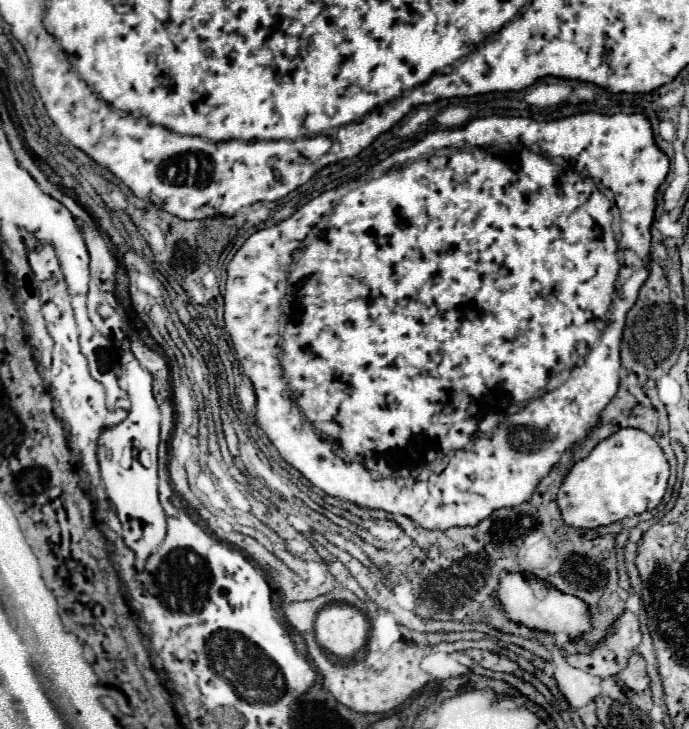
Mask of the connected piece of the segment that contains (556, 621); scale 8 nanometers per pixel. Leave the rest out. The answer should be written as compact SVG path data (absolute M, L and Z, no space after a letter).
M506 573L496 589L496 601L510 621L524 625L534 631L544 631L550 635L566 635L568 639L578 639L592 629L592 611L588 603L576 595L564 593L550 583L526 575L526 573Z

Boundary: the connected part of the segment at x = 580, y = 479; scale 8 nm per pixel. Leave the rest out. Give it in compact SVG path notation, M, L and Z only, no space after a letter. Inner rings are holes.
M624 429L614 433L610 439L598 443L594 451L578 461L572 471L566 475L560 491L558 491L558 507L562 513L562 519L576 529L596 529L610 523L618 523L626 517L640 515L644 511L656 509L668 489L668 477L670 477L670 465L666 461L666 455L658 447L658 443L640 429Z

